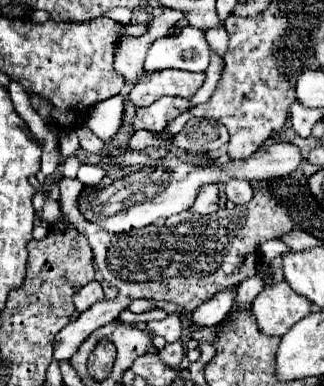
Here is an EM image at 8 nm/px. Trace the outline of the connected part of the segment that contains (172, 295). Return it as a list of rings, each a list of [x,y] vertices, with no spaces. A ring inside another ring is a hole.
[[[63,177],[59,181],[61,199],[59,205],[67,215],[69,223],[83,233],[93,249],[95,263],[103,273],[105,281],[119,289],[119,295],[111,301],[99,301],[87,311],[79,313],[77,319],[69,321],[55,337],[53,357],[57,361],[71,359],[79,345],[95,329],[111,323],[133,299],[153,299],[153,301],[171,301],[179,307],[193,311],[203,301],[211,299],[217,291],[227,287],[239,287],[239,283],[255,273],[257,261],[245,263],[249,253],[257,253],[259,245],[267,239],[277,239],[283,233],[293,229],[289,215],[269,193],[255,193],[253,201],[247,205],[237,205],[233,211],[217,211],[209,217],[193,215],[183,211],[169,217],[163,225],[149,225],[137,233],[105,233],[95,223],[87,221],[77,209],[77,195],[81,193],[83,183],[79,179]]]

